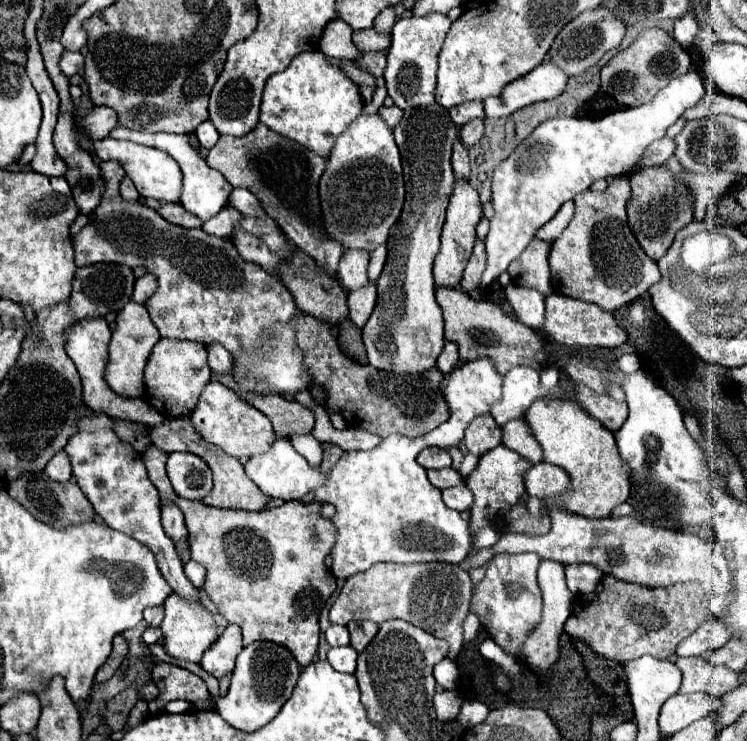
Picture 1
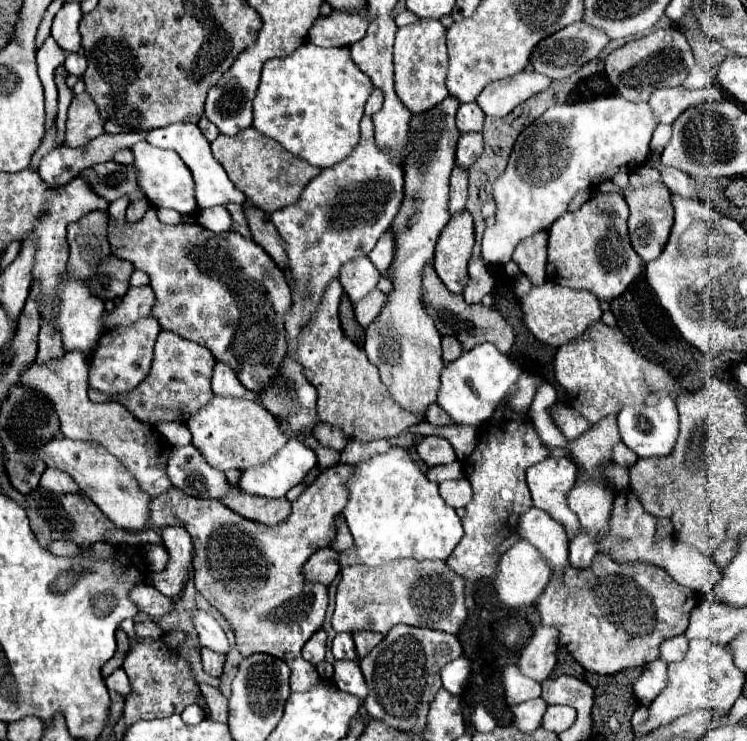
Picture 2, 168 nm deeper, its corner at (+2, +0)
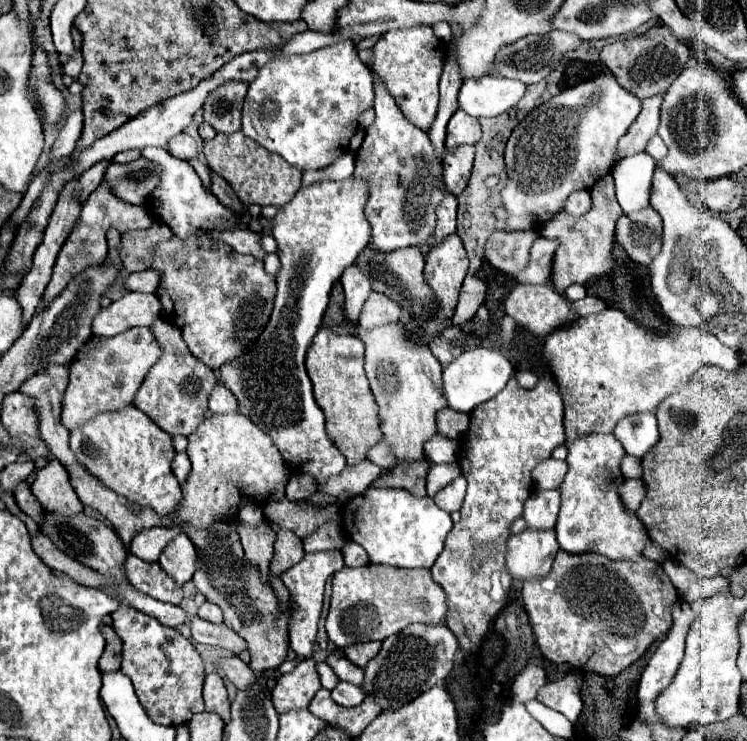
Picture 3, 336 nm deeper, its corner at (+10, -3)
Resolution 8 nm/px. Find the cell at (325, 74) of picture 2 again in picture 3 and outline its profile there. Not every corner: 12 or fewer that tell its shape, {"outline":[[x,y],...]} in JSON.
{"outline":[[344,41],[262,67],[242,131],[302,171],[348,151],[374,75]]}

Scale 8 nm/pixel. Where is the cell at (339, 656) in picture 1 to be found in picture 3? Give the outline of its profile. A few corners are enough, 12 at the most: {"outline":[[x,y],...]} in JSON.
{"outline":[[338,683],[332,699],[342,707],[358,707],[364,691],[352,683]]}

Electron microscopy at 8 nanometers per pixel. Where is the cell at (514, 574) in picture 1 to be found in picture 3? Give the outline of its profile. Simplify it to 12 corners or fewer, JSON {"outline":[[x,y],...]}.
{"outline":[[554,529],[510,535],[514,579],[542,577],[558,549]]}

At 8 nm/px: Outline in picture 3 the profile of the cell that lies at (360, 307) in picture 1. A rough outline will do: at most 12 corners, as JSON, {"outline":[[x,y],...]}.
{"outline":[[372,291],[360,313],[360,327],[398,321],[402,309],[384,293]]}

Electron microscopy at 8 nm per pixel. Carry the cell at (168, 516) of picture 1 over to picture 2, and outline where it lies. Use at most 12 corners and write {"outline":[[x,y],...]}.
{"outline":[[182,526],[160,534],[170,554],[164,572],[150,574],[164,596],[180,596],[192,566],[192,538]]}

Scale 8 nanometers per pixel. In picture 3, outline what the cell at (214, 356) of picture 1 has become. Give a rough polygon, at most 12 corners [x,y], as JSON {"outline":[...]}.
{"outline":[[220,383],[210,393],[210,411],[238,411],[234,395]]}

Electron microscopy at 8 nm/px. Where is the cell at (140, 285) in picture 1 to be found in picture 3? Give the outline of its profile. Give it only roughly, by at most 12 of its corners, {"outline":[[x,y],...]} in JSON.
{"outline":[[126,293],[100,309],[92,333],[114,337],[150,327],[162,305],[154,293]]}

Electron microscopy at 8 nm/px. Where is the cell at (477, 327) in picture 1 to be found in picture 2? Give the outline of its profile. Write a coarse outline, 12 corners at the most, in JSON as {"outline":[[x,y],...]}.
{"outline":[[424,268],[424,304],[462,350],[482,342],[510,354],[512,326],[484,304],[452,294]]}

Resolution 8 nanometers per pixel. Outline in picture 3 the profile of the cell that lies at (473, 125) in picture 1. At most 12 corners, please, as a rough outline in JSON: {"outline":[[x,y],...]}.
{"outline":[[474,147],[448,151],[444,183],[462,195],[472,173]]}

